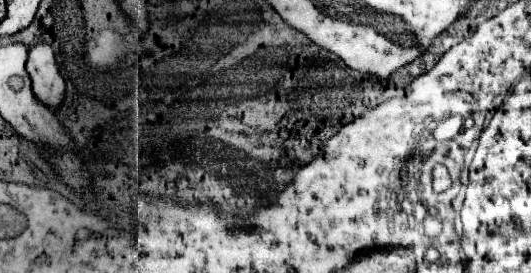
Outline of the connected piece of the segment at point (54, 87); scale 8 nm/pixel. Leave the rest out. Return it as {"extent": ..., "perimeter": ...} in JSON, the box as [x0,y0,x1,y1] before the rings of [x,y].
{"extent":[27,43,65,109],"perimeter":[[[39,43],[29,49],[27,73],[33,81],[33,95],[45,107],[57,109],[65,97],[65,81],[57,69],[51,45]]]}

